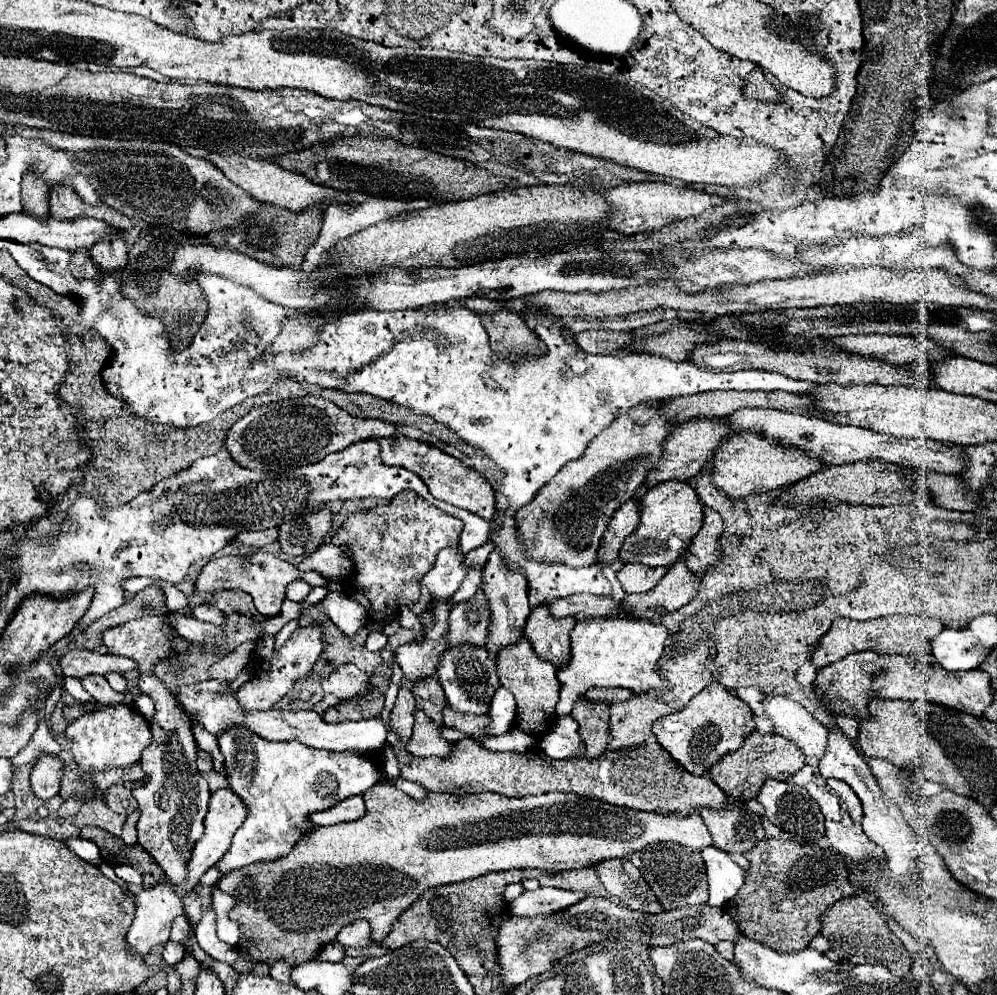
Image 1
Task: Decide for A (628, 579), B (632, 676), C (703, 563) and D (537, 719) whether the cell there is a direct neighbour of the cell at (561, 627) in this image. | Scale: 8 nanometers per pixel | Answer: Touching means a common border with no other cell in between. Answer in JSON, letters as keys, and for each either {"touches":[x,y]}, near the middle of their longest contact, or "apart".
{"A":"apart","B":{"touches":[570,647]},"C":"apart","D":{"touches":[536,653]}}

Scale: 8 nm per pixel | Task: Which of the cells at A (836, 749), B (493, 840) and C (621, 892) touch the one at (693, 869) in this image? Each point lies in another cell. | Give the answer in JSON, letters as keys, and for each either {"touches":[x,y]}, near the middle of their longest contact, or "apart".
{"A":"apart","B":{"touches":[665,842]},"C":{"touches":[643,878]}}

